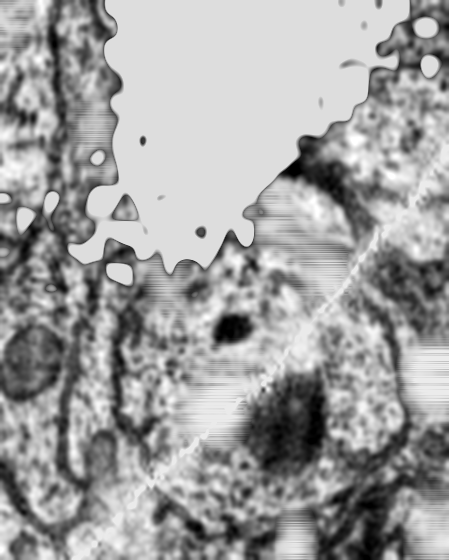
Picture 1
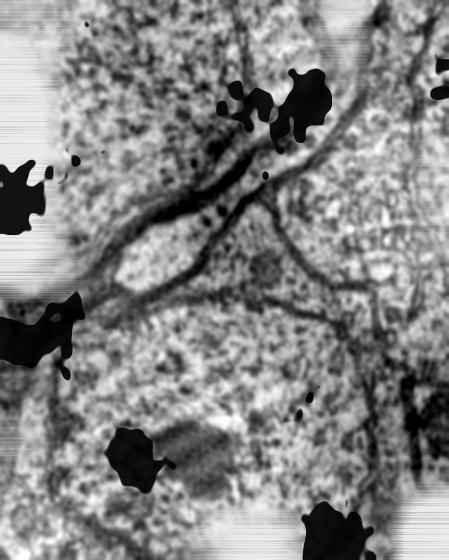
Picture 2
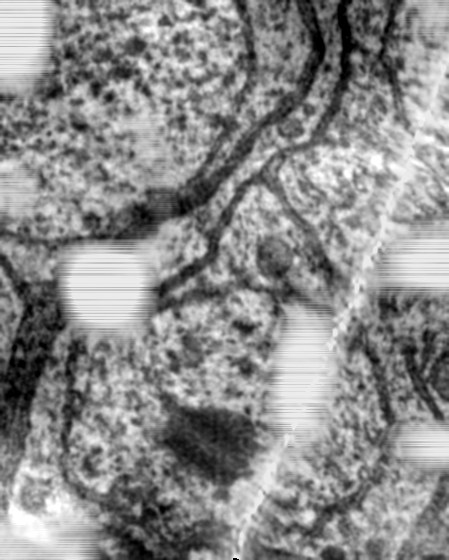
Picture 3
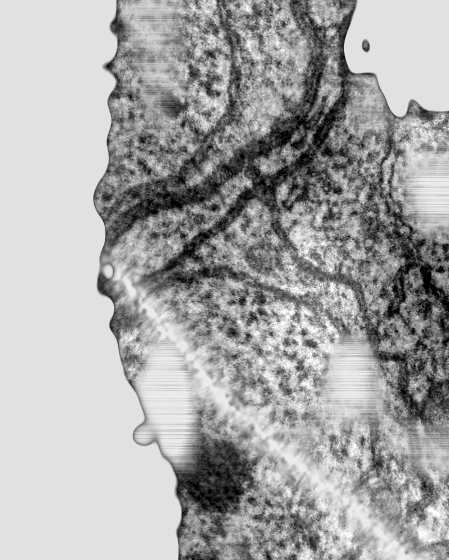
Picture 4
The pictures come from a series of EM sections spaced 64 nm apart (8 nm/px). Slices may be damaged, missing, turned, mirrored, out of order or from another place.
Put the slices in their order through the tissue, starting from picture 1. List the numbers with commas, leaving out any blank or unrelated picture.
1, 3, 2, 4

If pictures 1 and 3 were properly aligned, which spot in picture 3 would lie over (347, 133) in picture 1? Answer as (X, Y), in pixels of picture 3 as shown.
(117, 183)

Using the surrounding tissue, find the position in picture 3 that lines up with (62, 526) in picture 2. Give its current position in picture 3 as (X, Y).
(70, 509)

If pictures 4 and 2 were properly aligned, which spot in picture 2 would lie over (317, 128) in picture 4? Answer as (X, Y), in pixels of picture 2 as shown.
(327, 134)

